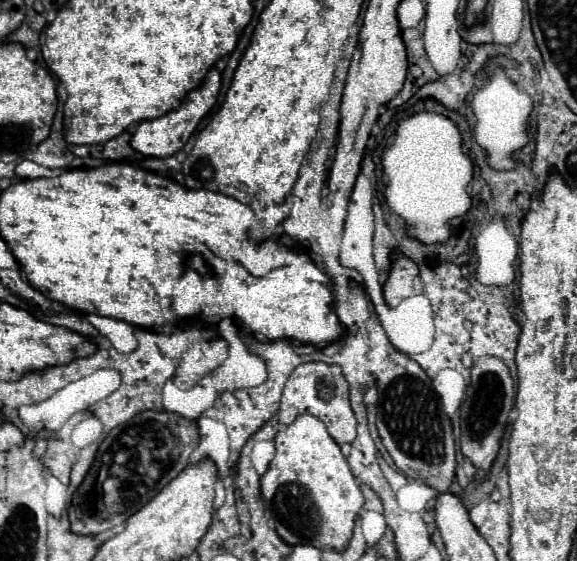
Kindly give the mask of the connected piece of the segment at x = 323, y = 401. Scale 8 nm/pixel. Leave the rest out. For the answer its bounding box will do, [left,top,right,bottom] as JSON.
[278,363,356,445]

